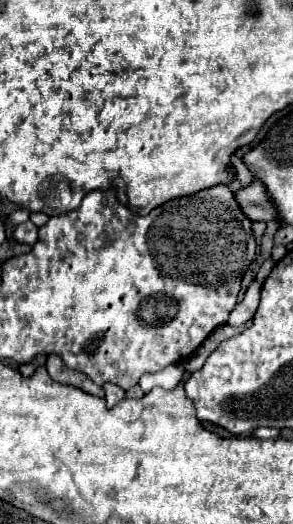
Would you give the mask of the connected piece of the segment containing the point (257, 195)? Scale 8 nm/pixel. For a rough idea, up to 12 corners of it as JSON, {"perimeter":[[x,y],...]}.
{"perimeter":[[259,181],[235,199],[249,221],[273,221],[273,205]]}

